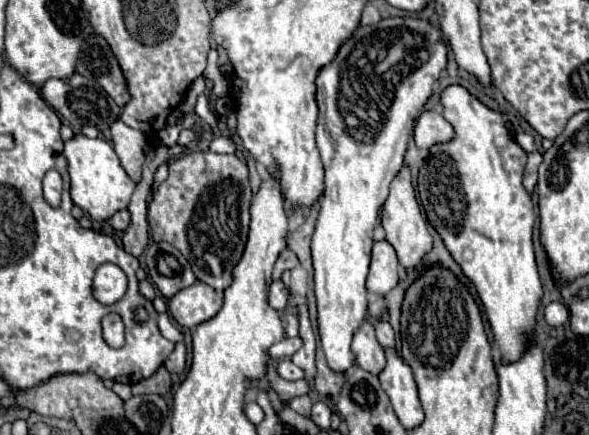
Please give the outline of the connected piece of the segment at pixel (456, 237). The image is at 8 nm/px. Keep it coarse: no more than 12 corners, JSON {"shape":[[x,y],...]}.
{"shape":[[441,92],[455,138],[419,170],[427,220],[503,360],[543,296],[527,152],[501,112]]}

